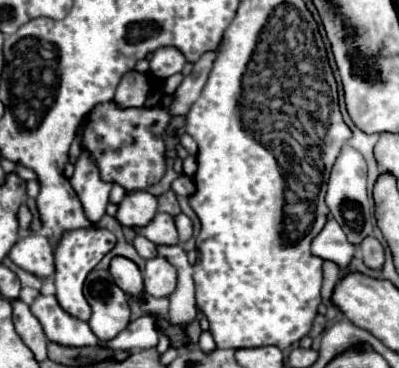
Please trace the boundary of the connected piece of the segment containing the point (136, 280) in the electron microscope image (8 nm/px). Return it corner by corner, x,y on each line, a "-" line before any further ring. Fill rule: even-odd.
115,255
111,259
109,273
111,273
115,285
119,285
119,289
123,289
127,295
135,297
137,301
143,301
143,295
145,295
143,275
141,275
137,263
133,263
131,259
127,259
123,255

